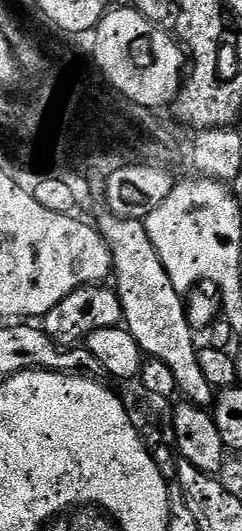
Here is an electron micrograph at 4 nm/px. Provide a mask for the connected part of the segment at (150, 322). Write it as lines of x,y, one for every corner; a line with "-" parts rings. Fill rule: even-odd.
105,216
96,221
96,228
106,241
114,264
112,281
120,299
125,332
136,339
147,358
164,363
164,367
172,371
178,393
187,402
201,407
213,406
216,390
204,379
204,371
200,371
199,346
194,345
196,330
189,323
186,301
183,294
172,287
172,279
168,279
168,271
164,271
164,263
160,263
160,255
156,255
156,247
152,247
152,239
148,239
145,224
132,217

